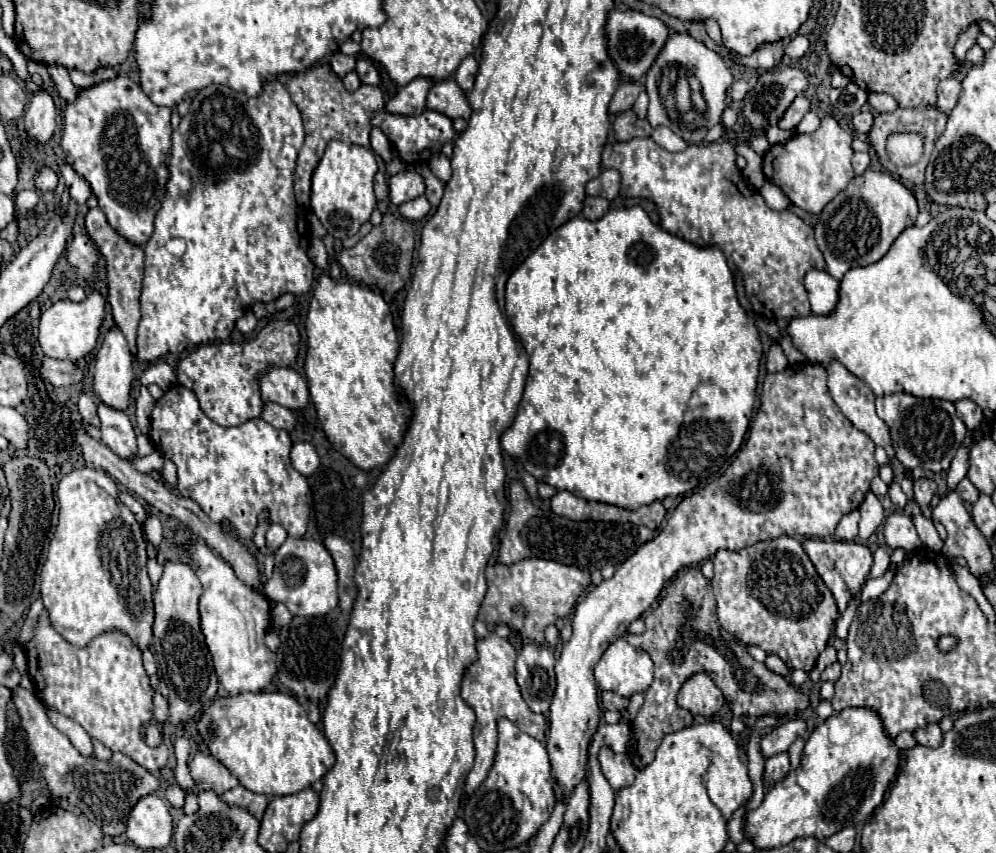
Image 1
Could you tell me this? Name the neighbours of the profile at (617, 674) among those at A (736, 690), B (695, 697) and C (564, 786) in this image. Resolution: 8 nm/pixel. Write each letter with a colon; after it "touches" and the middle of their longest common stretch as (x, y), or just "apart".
A: touches (649, 658)
B: apart
C: touches (599, 659)

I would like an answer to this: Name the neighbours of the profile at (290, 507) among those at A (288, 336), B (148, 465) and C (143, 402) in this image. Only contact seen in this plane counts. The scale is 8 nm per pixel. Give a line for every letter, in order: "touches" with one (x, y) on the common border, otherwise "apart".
A: touches (207, 415)
B: touches (160, 452)
C: touches (149, 417)

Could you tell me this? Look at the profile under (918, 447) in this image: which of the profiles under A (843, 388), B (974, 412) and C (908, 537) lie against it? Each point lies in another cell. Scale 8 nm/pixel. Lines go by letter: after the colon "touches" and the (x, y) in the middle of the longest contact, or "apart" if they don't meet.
A: touches (886, 425)
B: touches (959, 417)
C: apart

